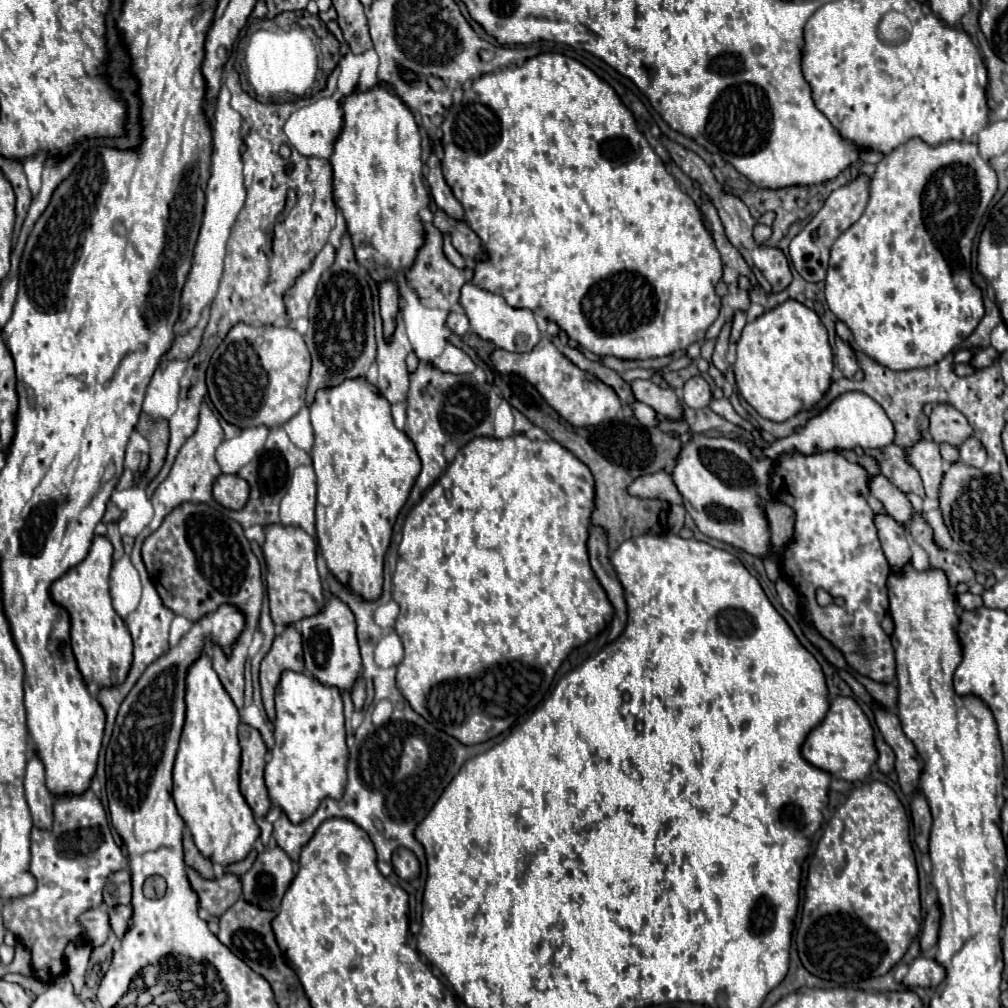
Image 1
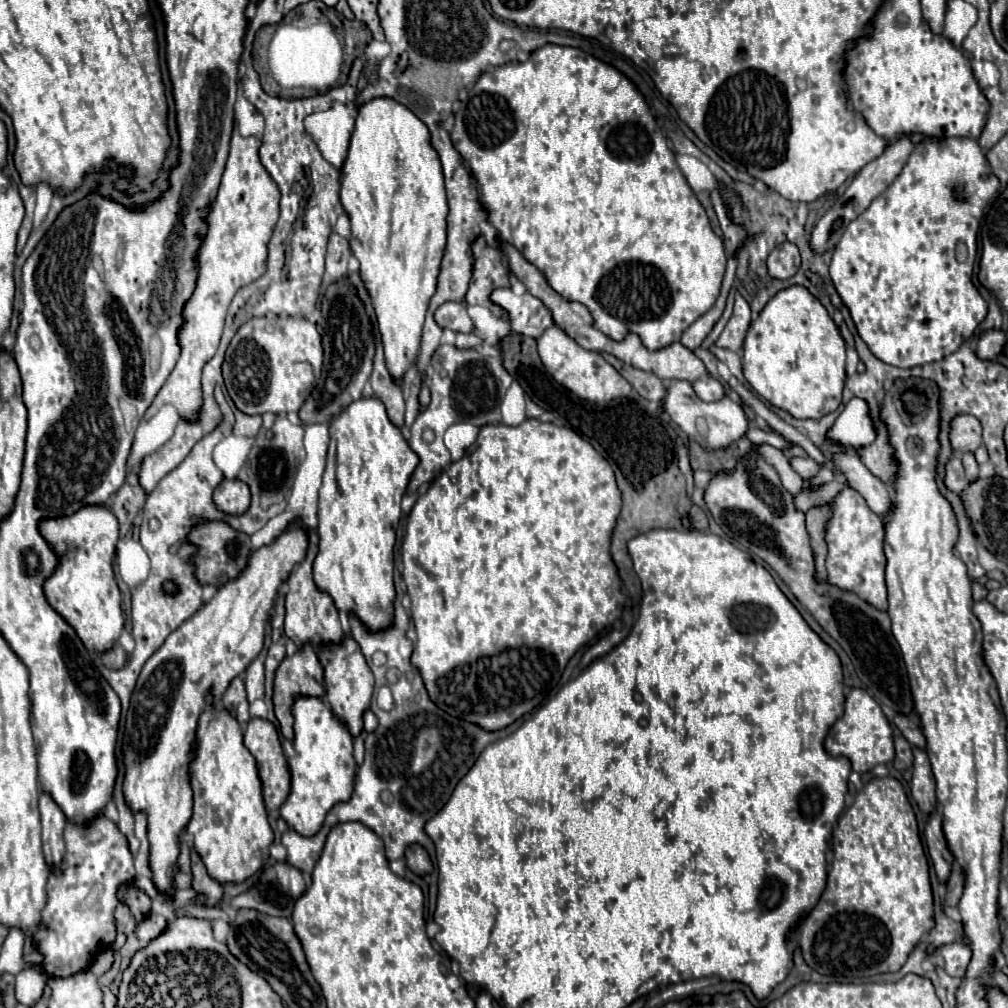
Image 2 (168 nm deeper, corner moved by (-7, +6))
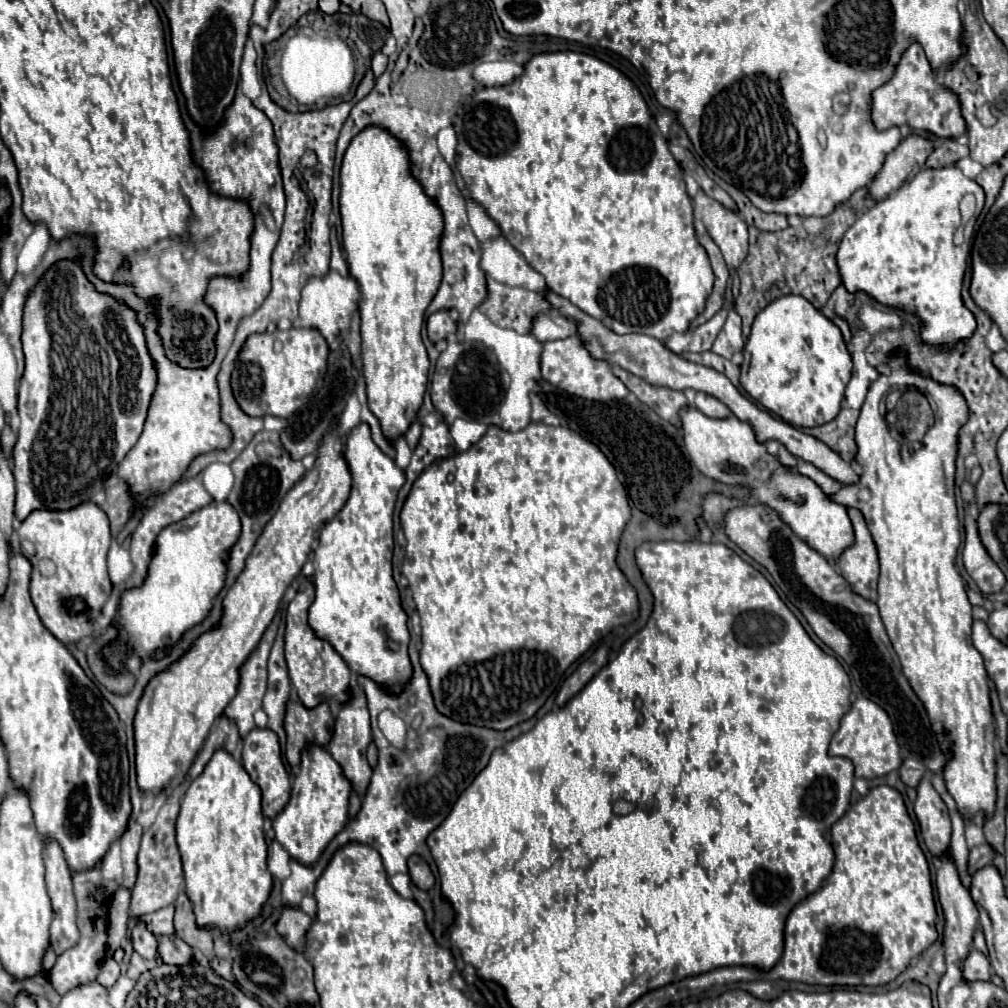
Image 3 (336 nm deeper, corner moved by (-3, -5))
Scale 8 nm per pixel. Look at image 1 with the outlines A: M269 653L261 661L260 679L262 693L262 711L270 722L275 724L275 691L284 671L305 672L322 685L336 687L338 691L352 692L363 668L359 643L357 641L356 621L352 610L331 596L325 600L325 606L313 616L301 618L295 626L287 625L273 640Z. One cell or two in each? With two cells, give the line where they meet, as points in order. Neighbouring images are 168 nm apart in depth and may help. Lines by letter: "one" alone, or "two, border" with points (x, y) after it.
A: two, border (295, 626), (294, 628), (302, 639), (305, 671)

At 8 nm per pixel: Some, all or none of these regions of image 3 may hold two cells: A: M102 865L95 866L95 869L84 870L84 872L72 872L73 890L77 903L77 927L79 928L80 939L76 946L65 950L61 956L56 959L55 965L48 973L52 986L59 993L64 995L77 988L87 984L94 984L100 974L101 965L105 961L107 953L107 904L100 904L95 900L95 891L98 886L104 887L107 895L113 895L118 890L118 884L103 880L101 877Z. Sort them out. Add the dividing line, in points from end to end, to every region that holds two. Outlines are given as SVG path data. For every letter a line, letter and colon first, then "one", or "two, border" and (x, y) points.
A: one

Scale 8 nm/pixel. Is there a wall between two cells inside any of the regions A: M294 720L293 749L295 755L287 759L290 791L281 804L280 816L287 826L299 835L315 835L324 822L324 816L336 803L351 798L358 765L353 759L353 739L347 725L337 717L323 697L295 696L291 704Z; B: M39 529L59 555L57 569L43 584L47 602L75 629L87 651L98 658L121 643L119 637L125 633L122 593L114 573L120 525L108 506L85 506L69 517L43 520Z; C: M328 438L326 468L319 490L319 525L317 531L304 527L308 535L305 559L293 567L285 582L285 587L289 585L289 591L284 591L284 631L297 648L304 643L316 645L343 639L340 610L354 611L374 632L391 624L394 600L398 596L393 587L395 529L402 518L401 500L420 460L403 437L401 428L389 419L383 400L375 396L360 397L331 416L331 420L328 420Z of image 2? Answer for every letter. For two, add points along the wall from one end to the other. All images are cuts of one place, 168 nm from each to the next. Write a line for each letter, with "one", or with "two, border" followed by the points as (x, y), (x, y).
A: one
B: one
C: two, border (316, 531), (318, 540), (312, 562), (313, 577), (315, 583), (331, 597), (339, 610)

